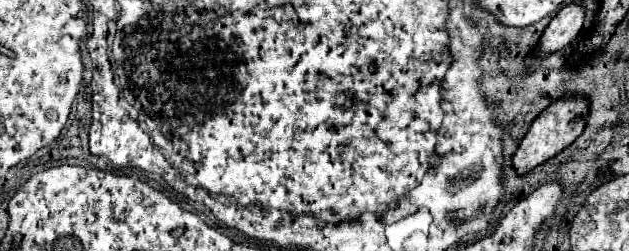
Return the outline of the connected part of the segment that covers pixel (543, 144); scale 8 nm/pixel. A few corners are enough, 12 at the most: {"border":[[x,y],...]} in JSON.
{"border":[[583,96],[557,100],[529,128],[511,166],[527,174],[585,128]]}

